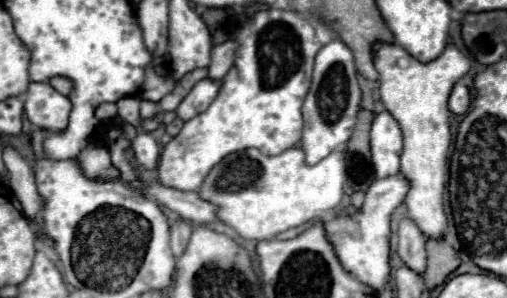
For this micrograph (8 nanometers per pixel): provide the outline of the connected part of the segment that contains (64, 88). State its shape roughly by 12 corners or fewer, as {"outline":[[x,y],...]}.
{"outline":[[52,77],[48,83],[62,95],[72,91],[72,81]]}

